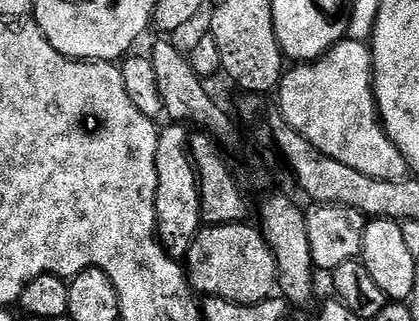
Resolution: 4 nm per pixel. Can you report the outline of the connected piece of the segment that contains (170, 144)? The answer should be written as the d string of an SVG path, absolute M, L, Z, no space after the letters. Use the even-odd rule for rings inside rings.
M182 123L167 124L167 129L163 128L158 134L158 146L156 147L156 179L158 186L156 187L156 219L158 220L158 240L162 243L162 248L175 259L182 259L186 256L187 249L194 241L194 237L198 234L198 230L203 228L204 222L202 219L202 196L200 194L200 186L198 183L198 174L194 168L194 162L190 159L190 147L188 144L188 132L186 133L187 126Z

